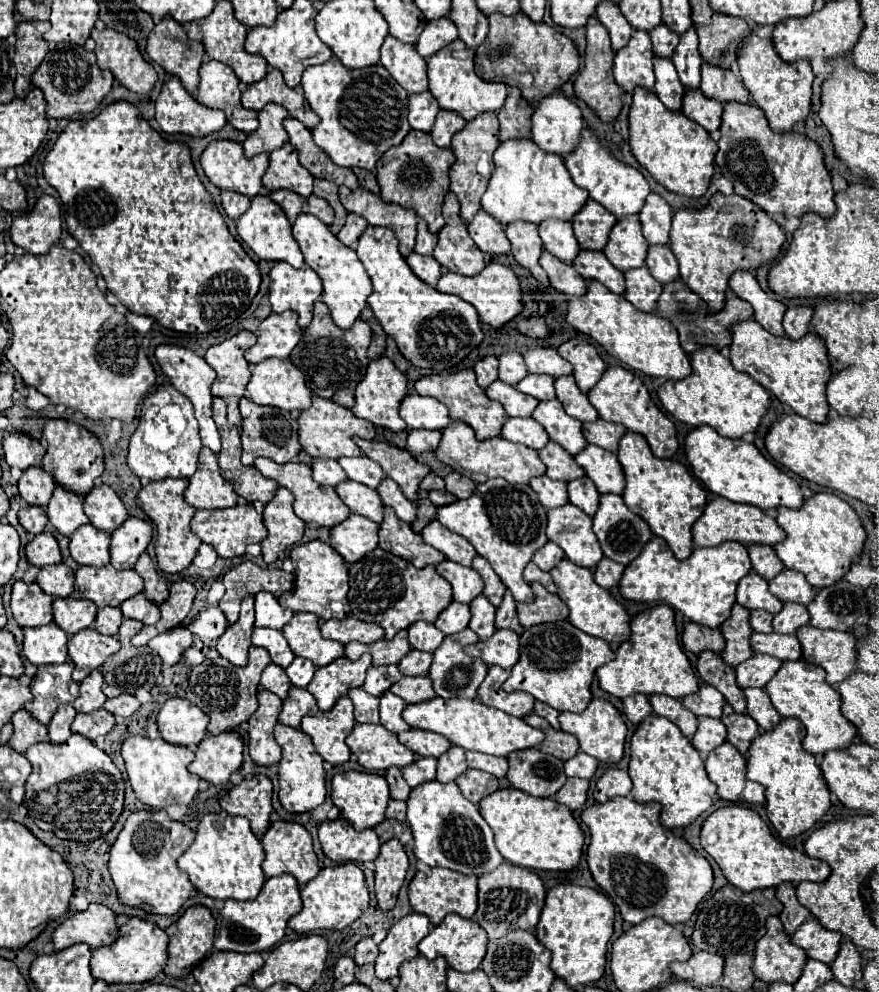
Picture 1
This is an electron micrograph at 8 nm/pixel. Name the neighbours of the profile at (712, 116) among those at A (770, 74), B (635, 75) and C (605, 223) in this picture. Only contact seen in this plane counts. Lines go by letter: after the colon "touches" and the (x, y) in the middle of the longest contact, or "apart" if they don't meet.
A: apart
B: apart
C: apart

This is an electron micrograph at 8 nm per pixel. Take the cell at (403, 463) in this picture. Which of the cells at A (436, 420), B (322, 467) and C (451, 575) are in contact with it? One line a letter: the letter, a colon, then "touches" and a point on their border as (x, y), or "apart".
A: apart
B: apart
C: apart

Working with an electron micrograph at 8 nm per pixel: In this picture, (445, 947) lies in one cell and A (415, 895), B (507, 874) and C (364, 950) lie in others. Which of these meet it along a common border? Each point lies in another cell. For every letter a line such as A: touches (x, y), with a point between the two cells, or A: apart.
A: touches (451, 913)
B: touches (482, 927)
C: apart

